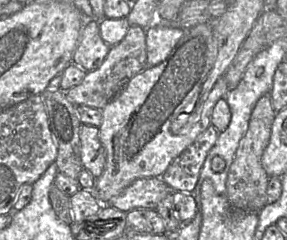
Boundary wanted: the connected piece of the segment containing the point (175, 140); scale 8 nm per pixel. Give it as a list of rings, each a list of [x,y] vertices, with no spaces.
[[[211,23],[185,29],[164,61],[135,75],[101,109],[99,140],[106,161],[93,192],[103,205],[108,205],[113,197],[137,179],[161,177],[171,162],[211,126],[213,108],[227,93],[227,83],[222,76],[206,100],[201,95],[216,56],[217,45]]]

